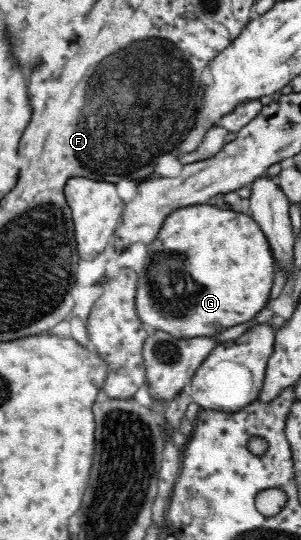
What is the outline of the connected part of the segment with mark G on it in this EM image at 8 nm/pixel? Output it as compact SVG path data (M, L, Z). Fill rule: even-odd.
M204 203L175 210L165 218L160 230L157 239L149 245L147 268L144 265L147 246L138 243L129 250L116 251L109 258L108 274L102 279L105 284L115 278L125 266L141 275L136 290L136 309L143 324L150 324L156 331L162 330L176 338L207 337L219 335L231 326L243 324L255 318L255 314L265 308L273 284L273 274L277 269L265 234L250 215L245 216L230 209L220 210ZM175 280L181 282L181 288L169 288Z

